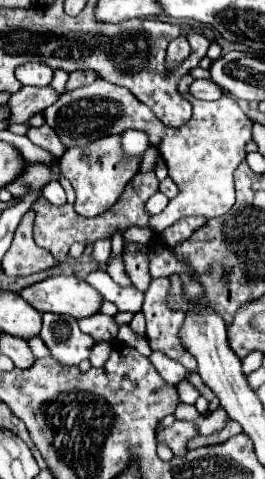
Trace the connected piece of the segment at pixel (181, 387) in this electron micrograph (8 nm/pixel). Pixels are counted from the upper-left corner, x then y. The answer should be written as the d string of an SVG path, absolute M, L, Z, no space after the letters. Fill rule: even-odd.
M180 381L178 383L178 395L180 395L180 399L184 401L184 403L194 403L196 399L198 399L198 389L192 385L192 383L188 383L188 381Z

